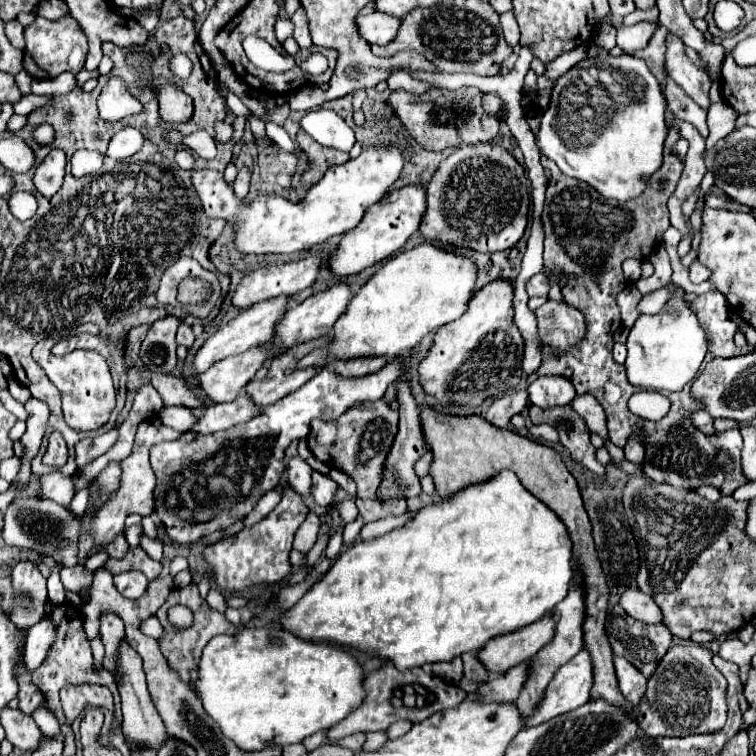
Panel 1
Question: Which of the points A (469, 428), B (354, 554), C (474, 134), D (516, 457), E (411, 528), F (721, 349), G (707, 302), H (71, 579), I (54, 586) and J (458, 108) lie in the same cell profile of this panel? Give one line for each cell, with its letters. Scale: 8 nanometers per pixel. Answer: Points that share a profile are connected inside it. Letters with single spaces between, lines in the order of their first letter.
A D
B E
C J
F G
H
I

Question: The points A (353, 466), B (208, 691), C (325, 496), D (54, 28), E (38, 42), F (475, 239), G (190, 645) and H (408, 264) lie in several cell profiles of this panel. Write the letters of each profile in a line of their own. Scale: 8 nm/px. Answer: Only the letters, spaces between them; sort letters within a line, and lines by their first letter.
A
B
C
D E
F
G
H

